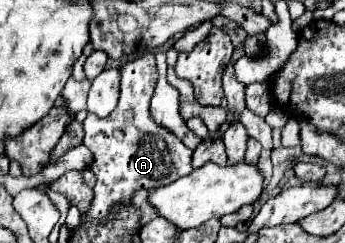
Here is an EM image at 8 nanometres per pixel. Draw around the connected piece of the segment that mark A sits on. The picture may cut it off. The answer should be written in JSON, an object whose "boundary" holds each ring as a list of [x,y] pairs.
{"boundary":[[[144,53],[120,67],[120,99],[116,109],[108,117],[96,117],[88,113],[84,119],[84,145],[92,151],[94,163],[90,169],[96,175],[94,199],[86,213],[80,215],[82,221],[108,221],[112,207],[132,205],[132,195],[140,189],[154,191],[158,187],[170,185],[178,177],[192,173],[192,151],[166,127],[158,125],[148,111],[158,71],[154,63],[154,53]]]}

